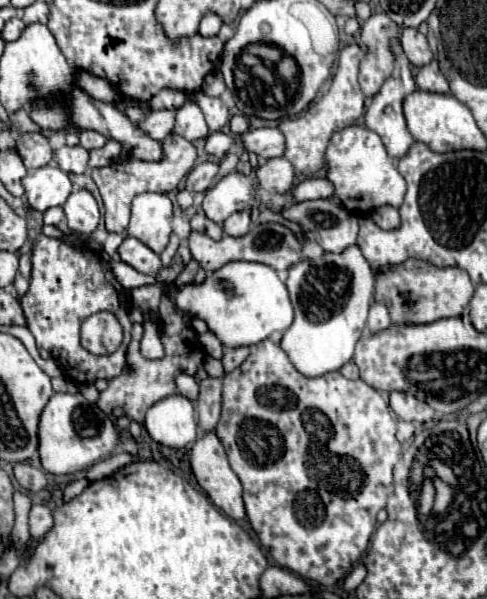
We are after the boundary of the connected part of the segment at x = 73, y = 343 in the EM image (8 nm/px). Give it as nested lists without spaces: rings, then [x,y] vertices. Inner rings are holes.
[[[40,235],[32,251],[30,289],[24,297],[20,297],[20,305],[36,345],[52,353],[66,379],[74,383],[94,383],[98,379],[114,379],[124,371],[126,347],[130,343],[132,329],[128,319],[128,293],[114,275],[102,267],[96,255],[74,249],[60,239]],[[100,311],[114,313],[124,329],[124,349],[116,349],[112,355],[94,355],[80,345],[82,321]]]

